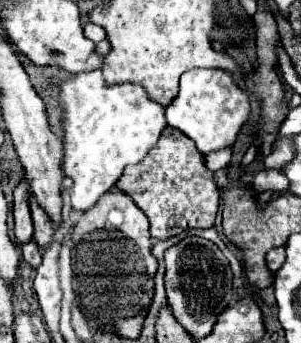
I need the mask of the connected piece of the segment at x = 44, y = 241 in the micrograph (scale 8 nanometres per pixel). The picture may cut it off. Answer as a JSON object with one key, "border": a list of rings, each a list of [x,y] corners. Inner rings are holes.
{"border":[[[30,194],[30,212],[32,212],[32,220],[34,220],[34,240],[38,242],[40,248],[46,248],[50,244],[50,236],[52,236],[52,220],[50,220],[50,216],[46,216],[46,212],[36,202],[38,200],[34,198],[34,194]]]}

